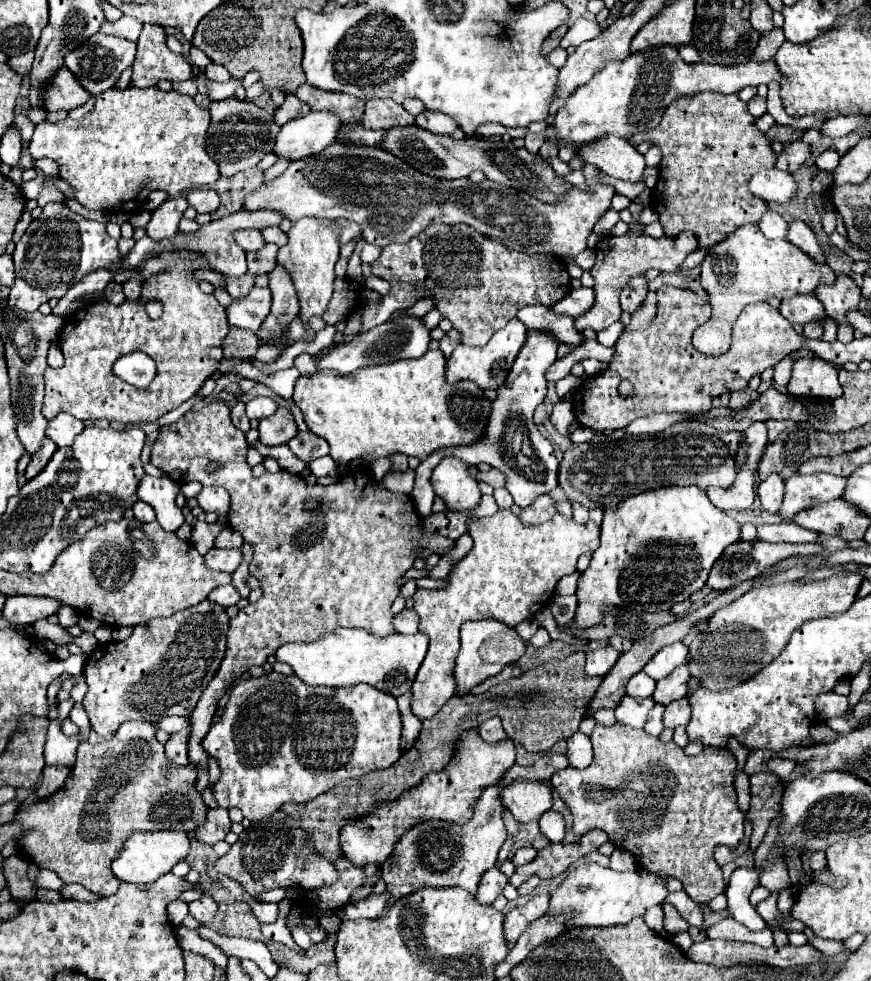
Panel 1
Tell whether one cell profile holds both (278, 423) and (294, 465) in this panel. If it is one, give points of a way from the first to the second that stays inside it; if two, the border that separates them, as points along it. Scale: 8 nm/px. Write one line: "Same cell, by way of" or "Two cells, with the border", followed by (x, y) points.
Two cells, with the border (259, 440), (265, 446), (269, 447), (277, 447), (288, 444)

